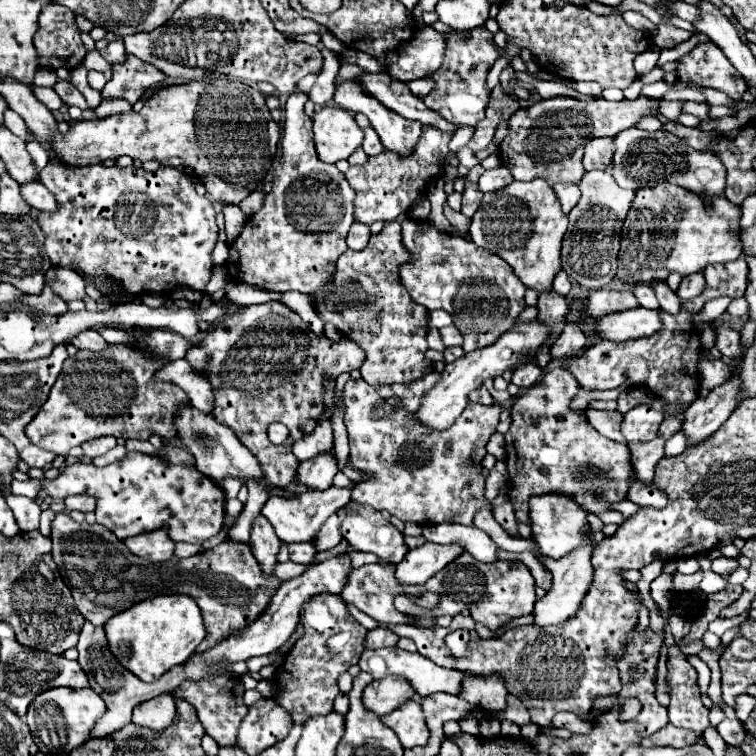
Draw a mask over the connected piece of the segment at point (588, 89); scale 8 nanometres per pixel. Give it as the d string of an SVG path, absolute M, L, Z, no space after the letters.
M595 81L574 82L571 87L585 96L599 96L601 94L601 86Z

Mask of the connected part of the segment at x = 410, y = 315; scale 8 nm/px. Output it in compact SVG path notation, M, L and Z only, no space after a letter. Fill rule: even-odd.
M389 222L377 236L369 238L363 250L347 250L337 260L335 288L331 284L327 294L315 294L313 298L323 322L333 322L339 332L351 334L363 346L365 362L361 376L371 386L411 384L433 370L433 362L425 356L429 310L415 304L399 280L399 268L407 260L411 260L411 252L403 248L401 224ZM377 314L379 320L375 322Z

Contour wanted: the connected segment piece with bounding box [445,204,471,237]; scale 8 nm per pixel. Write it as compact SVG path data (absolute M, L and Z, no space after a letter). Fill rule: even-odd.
M445 204L445 216L452 226L466 232L465 237L468 235L468 229L471 222L470 218L466 217L461 212L452 210L447 204Z

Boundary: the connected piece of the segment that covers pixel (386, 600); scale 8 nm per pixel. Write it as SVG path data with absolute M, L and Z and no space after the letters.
M367 564L351 572L349 582L341 592L341 598L347 604L357 606L361 612L371 616L379 624L411 624L413 618L397 612L393 606L393 598L399 592L403 590L393 578L393 568L385 568L381 564Z

